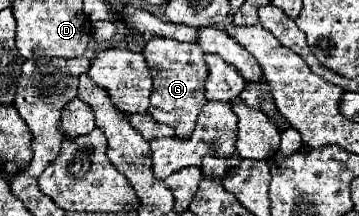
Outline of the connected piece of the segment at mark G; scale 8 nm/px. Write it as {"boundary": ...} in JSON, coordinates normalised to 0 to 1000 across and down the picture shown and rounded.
{"boundary":[[[423,171],[401,218],[396,255],[412,282],[418,356],[429,375],[418,440],[418,523],[429,560],[479,579],[490,597],[490,634],[529,634],[546,542],[557,505],[574,486],[568,375],[574,375],[574,292],[568,236],[552,199],[501,199],[490,181]]]}

